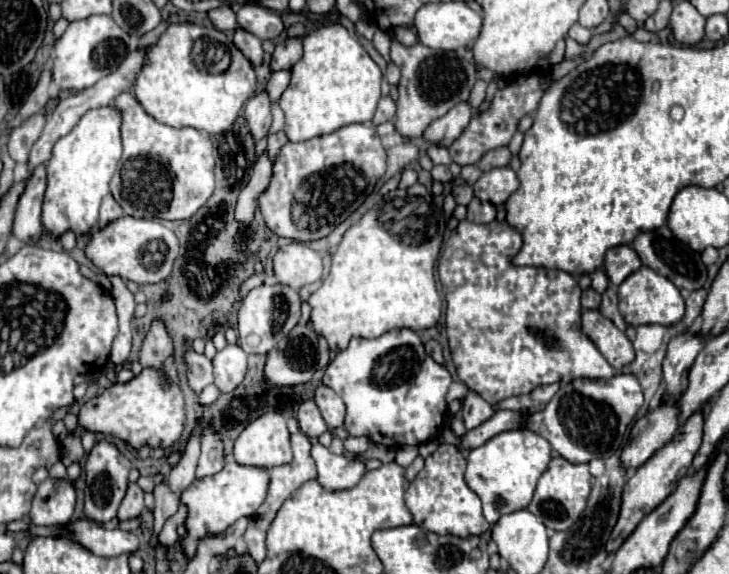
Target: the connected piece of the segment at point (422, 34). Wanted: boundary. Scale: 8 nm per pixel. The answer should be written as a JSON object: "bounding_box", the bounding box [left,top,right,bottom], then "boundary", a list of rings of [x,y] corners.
{"bounding_box":[415,1,481,51],"boundary":[[[449,1],[449,3],[427,3],[415,15],[415,29],[419,43],[425,47],[453,51],[459,47],[469,47],[477,39],[481,31],[481,15],[467,7],[465,1]]]}

